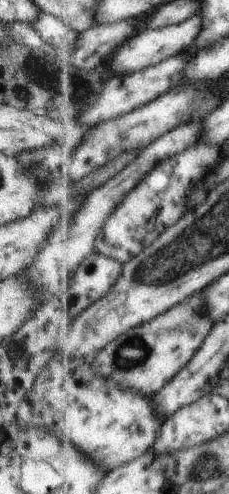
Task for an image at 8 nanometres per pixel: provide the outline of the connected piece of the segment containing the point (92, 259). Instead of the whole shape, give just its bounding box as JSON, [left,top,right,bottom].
[71,252,123,320]

